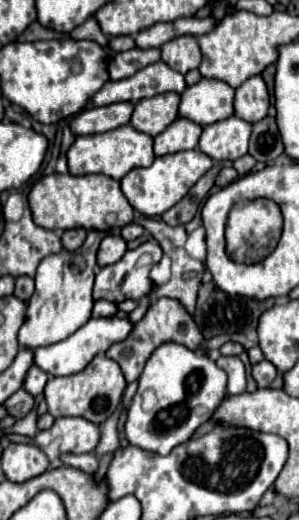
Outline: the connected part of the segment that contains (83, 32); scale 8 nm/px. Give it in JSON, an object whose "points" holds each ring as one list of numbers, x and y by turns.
{"points":[[93,16,87,18,83,24,79,24,77,28,71,30,71,38,73,40,93,40,93,42,101,44,103,36,105,34,101,32,101,28,99,28,99,24,97,24,97,20]]}

